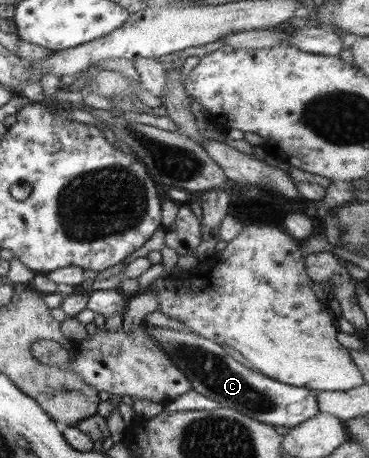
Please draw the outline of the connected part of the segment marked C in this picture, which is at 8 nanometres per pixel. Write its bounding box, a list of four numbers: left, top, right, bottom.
[148,327,321,430]

